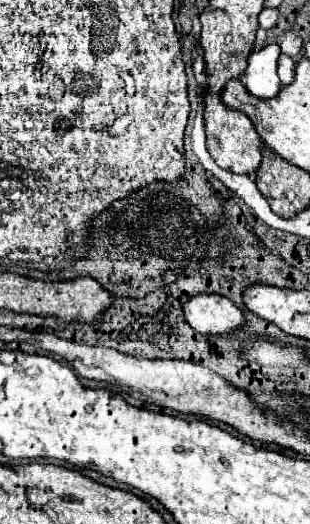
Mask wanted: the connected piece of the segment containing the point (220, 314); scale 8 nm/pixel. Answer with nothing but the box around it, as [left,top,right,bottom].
[184,294,246,336]

